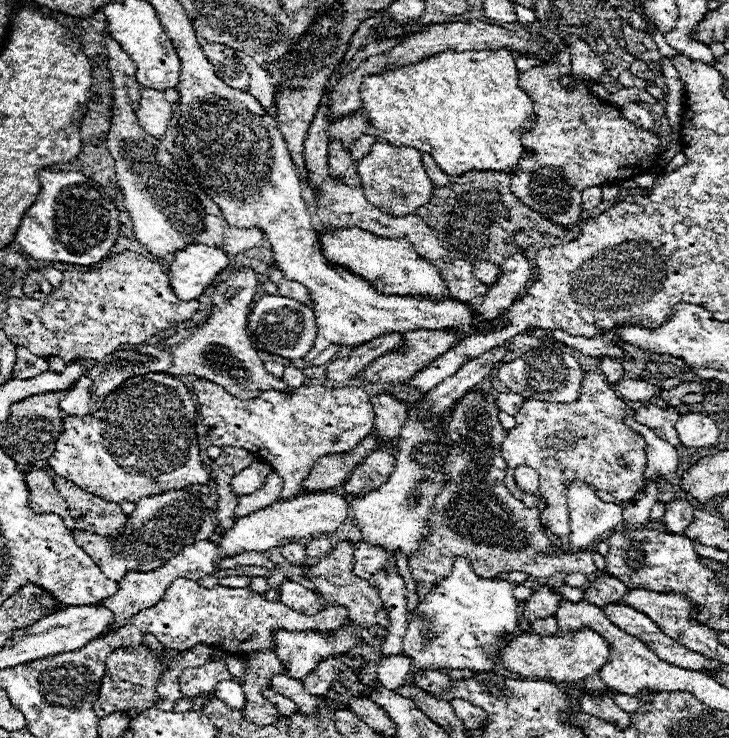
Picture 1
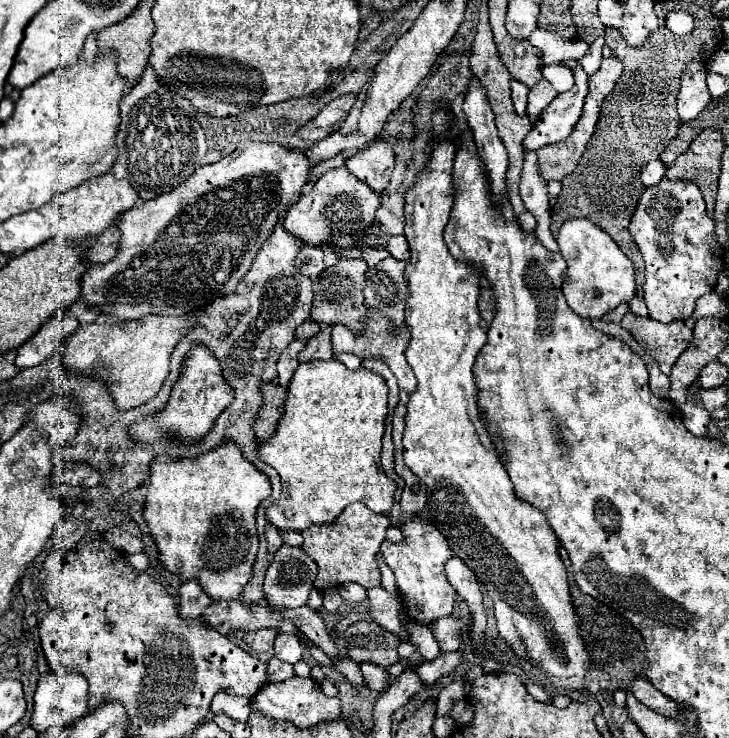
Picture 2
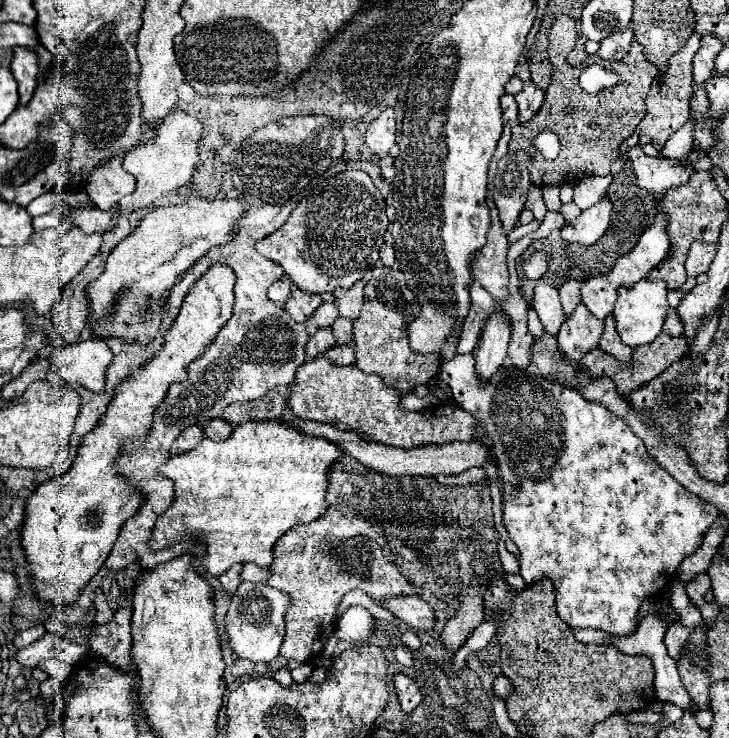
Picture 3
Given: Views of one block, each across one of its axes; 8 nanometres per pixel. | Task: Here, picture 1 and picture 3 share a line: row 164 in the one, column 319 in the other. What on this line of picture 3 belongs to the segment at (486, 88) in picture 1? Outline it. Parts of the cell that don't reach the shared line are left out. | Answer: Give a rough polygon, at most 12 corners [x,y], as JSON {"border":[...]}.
{"border":[[278,420],[158,468],[174,502],[150,548],[270,566],[324,514],[344,452]]}

